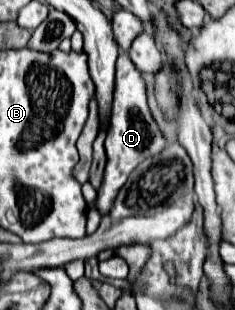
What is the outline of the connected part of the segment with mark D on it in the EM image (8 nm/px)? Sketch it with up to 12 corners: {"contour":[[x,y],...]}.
{"contour":[[127,52],[117,58],[97,190],[101,216],[131,170],[167,140],[147,106],[147,84]]}

